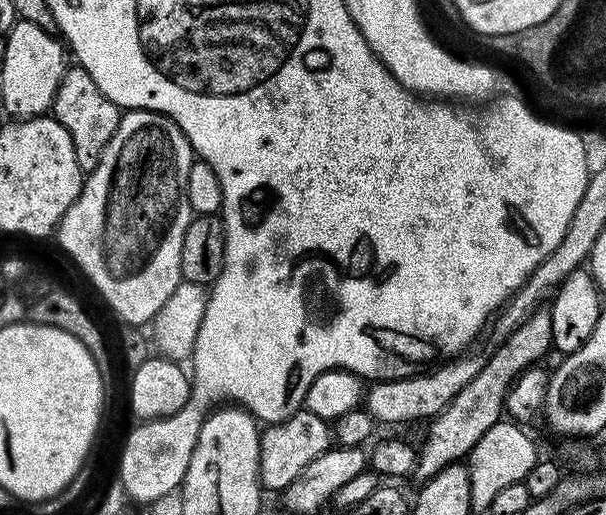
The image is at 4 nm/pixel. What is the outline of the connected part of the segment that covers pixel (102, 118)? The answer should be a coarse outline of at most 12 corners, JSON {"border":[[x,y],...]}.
{"border":[[81,67],[67,68],[52,116],[83,174],[100,163],[120,110]]}

